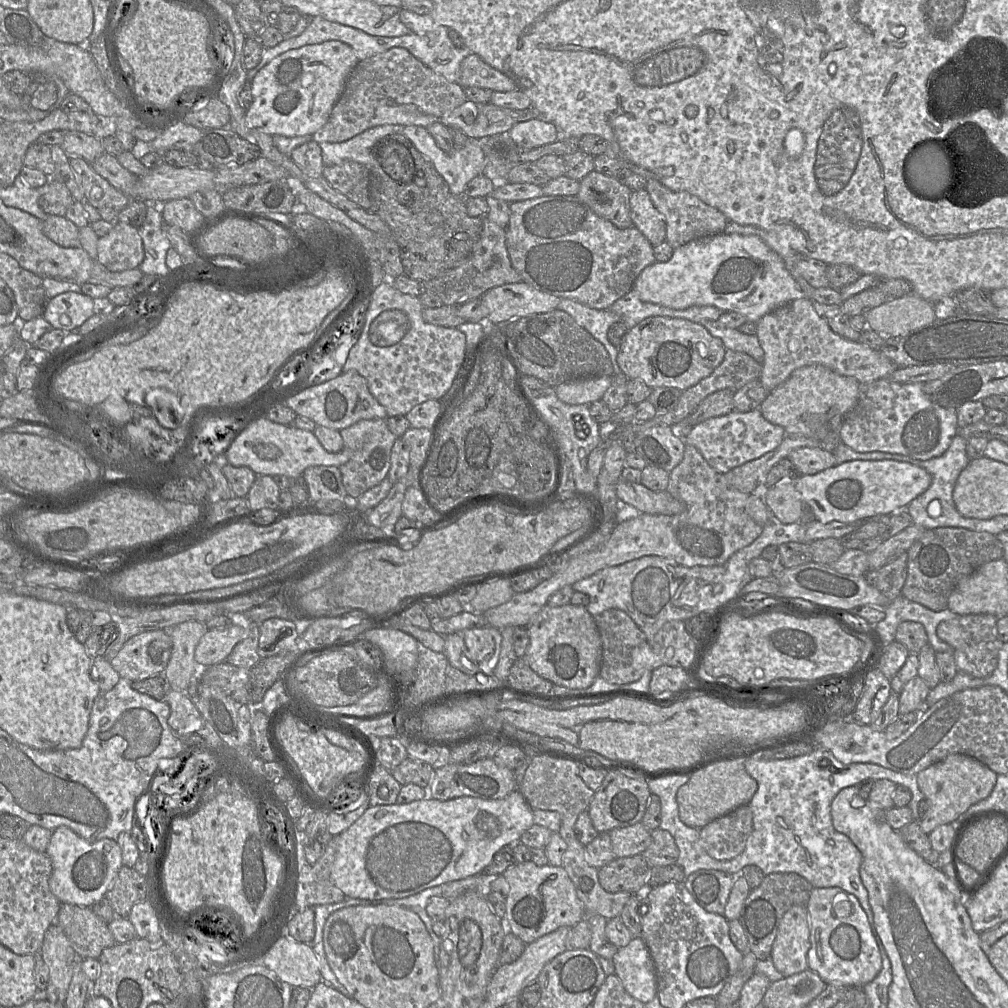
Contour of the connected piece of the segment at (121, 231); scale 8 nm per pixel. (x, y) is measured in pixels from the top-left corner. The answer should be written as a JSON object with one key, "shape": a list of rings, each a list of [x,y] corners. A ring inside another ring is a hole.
{"shape":[[[121,222],[113,224],[113,229],[98,239],[99,263],[113,272],[138,268],[144,260],[143,241],[138,229]]]}

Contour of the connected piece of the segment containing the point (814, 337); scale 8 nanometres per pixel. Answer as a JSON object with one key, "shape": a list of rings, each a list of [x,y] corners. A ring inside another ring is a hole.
{"shape":[[[807,297],[795,299],[765,314],[756,322],[756,326],[756,335],[764,351],[760,381],[768,393],[786,381],[794,370],[813,364],[853,377],[860,384],[888,378],[898,369],[881,351],[835,333]]]}

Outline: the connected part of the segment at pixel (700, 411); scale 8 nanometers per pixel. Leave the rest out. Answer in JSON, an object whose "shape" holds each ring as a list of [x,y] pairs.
{"shape":[[[731,389],[716,391],[704,398],[695,411],[686,418],[686,425],[695,426],[709,418],[726,415],[734,409],[734,392]]]}

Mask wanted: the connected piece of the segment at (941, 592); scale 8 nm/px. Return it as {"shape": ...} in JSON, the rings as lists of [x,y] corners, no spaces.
{"shape":[[[940,527],[925,530],[907,554],[907,577],[901,594],[912,602],[939,612],[947,609],[949,595],[960,579],[985,563],[1002,559],[1004,550],[997,537],[989,532]]]}

